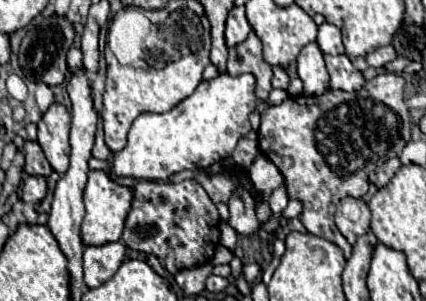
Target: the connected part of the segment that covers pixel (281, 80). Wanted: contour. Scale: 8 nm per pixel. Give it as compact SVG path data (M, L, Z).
M277 65L272 67L272 70L273 70L272 87L287 90L290 83L290 77L286 73L285 69L280 65Z

